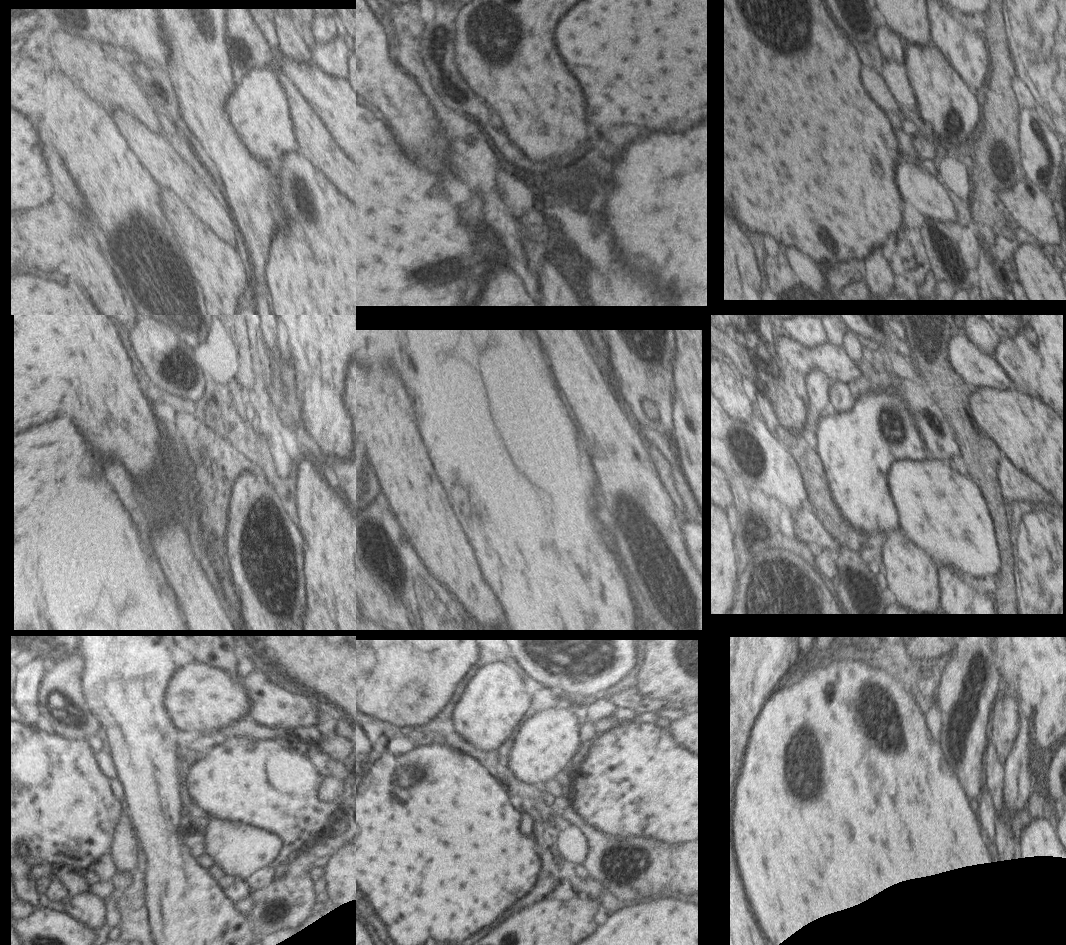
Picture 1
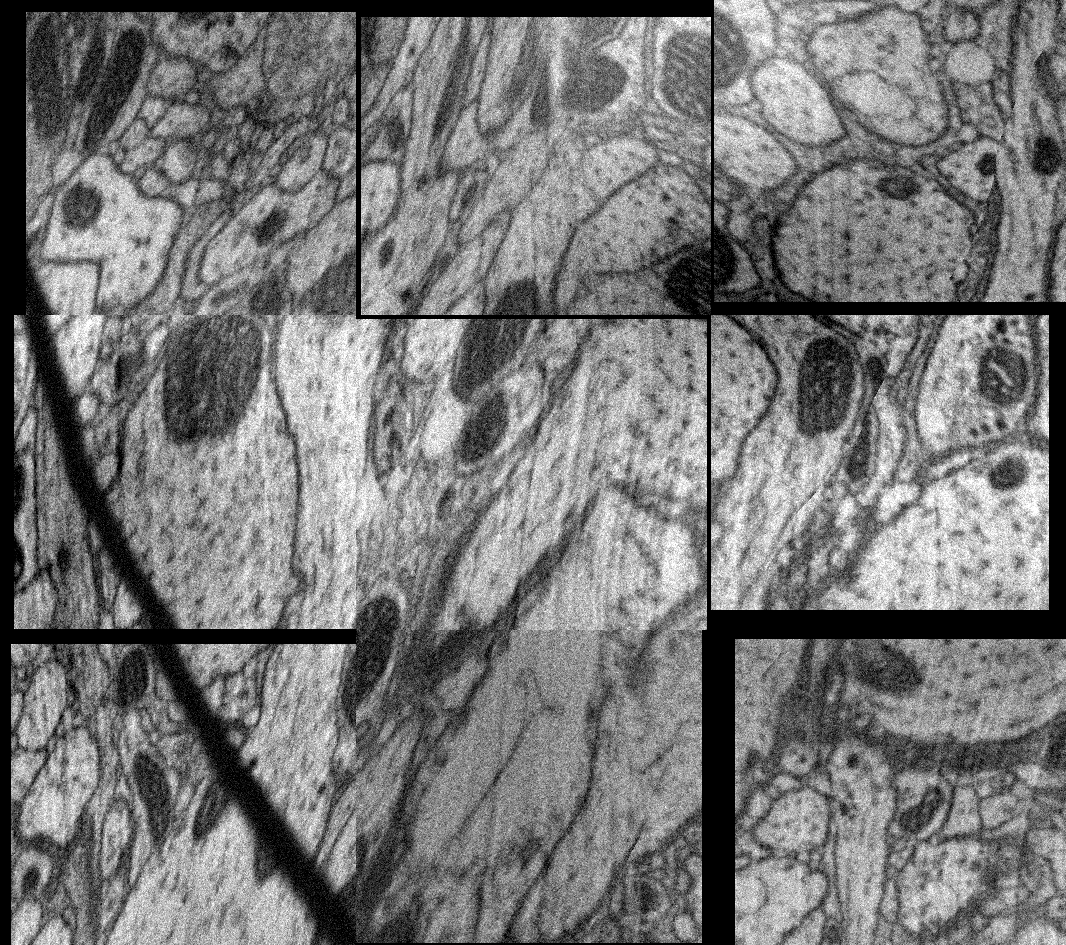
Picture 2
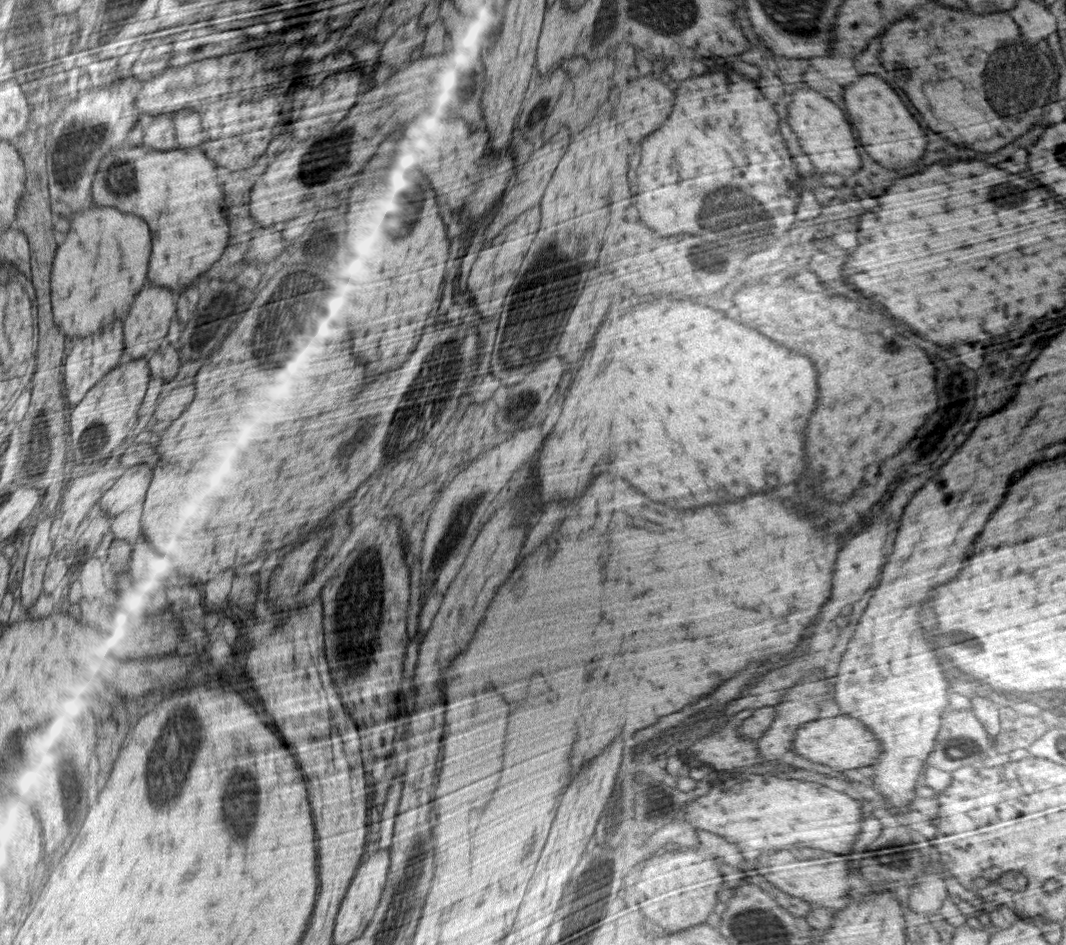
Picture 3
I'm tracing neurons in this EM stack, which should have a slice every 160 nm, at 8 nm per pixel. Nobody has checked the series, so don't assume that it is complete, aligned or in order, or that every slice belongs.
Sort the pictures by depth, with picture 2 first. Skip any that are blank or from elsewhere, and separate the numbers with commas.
2, 1, 3

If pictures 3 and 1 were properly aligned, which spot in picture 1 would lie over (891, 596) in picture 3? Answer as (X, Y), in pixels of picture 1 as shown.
(483, 235)

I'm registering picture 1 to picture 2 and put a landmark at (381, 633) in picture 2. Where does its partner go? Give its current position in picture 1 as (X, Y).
(243, 525)

